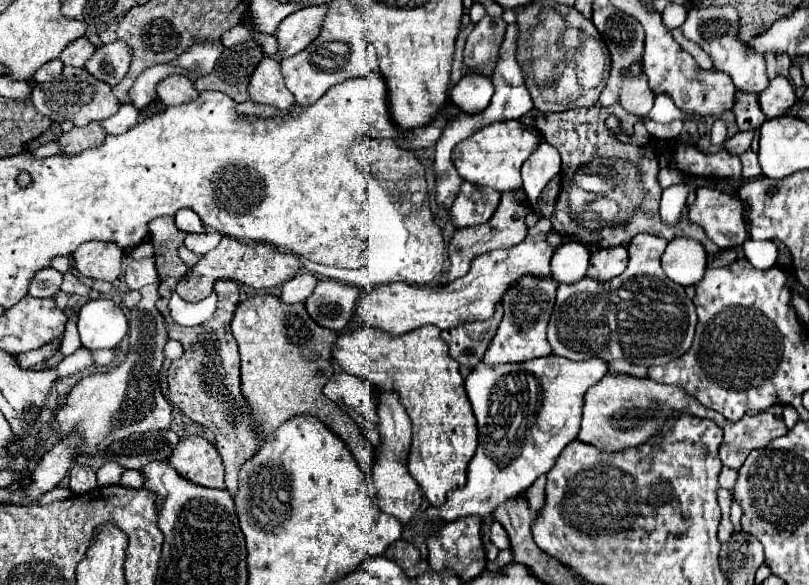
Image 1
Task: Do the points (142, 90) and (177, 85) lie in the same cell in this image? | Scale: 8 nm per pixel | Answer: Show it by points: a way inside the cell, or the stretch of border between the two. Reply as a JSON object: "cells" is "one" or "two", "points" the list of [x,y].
{"cells":"two","points":[[157,99],[156,90],[158,82],[161,82],[164,78],[171,77],[172,74],[186,74]]}

